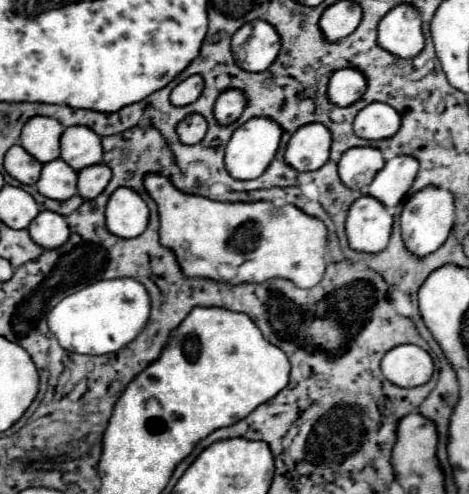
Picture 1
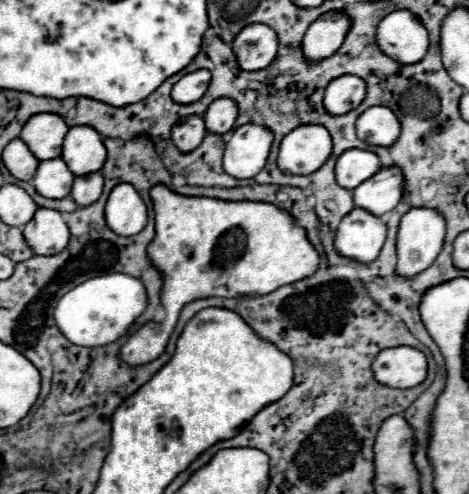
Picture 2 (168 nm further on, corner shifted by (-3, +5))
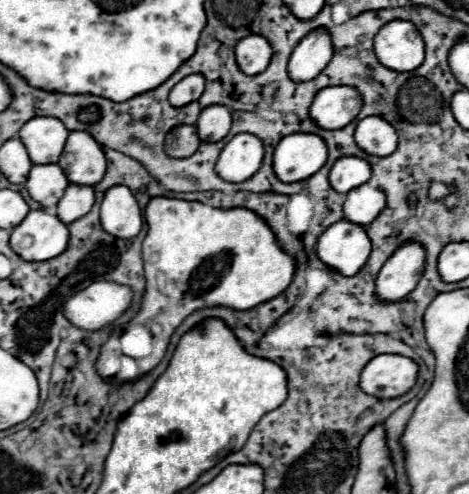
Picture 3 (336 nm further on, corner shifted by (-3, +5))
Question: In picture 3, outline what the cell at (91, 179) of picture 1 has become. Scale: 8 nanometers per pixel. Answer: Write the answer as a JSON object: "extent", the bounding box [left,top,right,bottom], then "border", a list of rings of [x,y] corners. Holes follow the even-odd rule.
{"extent":[56,185,94,225],"border":[[[68,185],[64,191],[64,197],[60,199],[56,207],[56,217],[64,223],[70,225],[72,221],[84,217],[94,205],[94,191],[92,187],[84,185]]]}

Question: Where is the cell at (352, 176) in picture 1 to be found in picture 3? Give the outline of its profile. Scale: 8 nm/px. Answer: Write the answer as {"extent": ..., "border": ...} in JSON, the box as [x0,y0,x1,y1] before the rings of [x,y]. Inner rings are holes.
{"extent":[330,157,372,193],"border":[[[340,157],[334,167],[330,169],[330,185],[338,193],[348,193],[350,189],[356,189],[364,185],[372,175],[370,165],[360,157]]]}

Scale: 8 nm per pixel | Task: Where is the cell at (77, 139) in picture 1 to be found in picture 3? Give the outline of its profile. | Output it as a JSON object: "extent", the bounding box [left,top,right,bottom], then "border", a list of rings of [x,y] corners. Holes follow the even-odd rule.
{"extent":[58,131,106,187],"border":[[[72,131],[58,165],[70,183],[94,187],[104,177],[106,157],[102,147],[86,131]]]}

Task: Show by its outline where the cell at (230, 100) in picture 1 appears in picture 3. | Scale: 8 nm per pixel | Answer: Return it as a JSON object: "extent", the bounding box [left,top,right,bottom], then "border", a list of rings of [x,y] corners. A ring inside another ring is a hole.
{"extent":[196,105,232,143],"border":[[[210,105],[200,113],[196,131],[200,141],[216,143],[228,135],[230,125],[232,125],[232,111],[224,105]]]}

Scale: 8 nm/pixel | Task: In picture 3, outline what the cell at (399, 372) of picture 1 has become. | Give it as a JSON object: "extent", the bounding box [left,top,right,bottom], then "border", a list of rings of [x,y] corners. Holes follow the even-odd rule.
{"extent":[360,355,418,399],"border":[[[378,355],[360,375],[360,389],[378,399],[394,399],[410,391],[418,377],[418,365],[402,355]]]}

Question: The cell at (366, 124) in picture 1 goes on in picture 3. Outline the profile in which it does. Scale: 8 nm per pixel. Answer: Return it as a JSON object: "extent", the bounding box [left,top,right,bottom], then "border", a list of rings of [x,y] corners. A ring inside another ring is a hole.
{"extent":[354,117,398,157],"border":[[[366,117],[356,125],[356,133],[354,133],[356,145],[368,153],[368,155],[376,155],[376,157],[386,157],[392,155],[396,151],[398,145],[398,135],[394,131],[394,127],[384,121],[382,117]]]}

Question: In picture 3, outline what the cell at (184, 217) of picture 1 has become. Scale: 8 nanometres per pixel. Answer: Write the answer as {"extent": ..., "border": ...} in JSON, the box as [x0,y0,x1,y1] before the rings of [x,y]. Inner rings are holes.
{"extent":[138,197,294,377],"border":[[[154,197],[146,207],[148,233],[142,243],[142,259],[146,273],[146,291],[142,295],[138,319],[148,323],[160,321],[160,335],[154,339],[154,351],[150,357],[138,359],[140,377],[152,371],[164,357],[174,329],[190,315],[194,309],[206,307],[228,307],[228,309],[252,309],[264,301],[278,297],[292,281],[294,259],[284,253],[266,221],[262,221],[254,211],[236,207],[236,209],[214,209],[202,203],[190,203],[184,199]]]}

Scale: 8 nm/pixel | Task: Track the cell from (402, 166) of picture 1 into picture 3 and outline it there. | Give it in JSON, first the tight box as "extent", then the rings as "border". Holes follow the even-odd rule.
{"extent":[342,183,386,227],"border":[[[368,183],[352,189],[346,195],[346,201],[342,203],[344,219],[362,227],[368,227],[384,207],[386,207],[384,193]]]}

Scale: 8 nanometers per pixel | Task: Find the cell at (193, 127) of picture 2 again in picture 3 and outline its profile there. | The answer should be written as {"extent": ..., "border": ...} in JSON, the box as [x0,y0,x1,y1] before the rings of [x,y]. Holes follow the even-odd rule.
{"extent":[164,125,200,157],"border":[[[180,125],[170,129],[164,141],[164,151],[168,157],[190,157],[200,145],[196,127],[192,125]]]}

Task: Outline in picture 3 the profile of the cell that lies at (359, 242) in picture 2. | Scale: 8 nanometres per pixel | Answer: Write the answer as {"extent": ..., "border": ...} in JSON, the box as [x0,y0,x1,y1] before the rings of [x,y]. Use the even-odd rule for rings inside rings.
{"extent":[316,219,370,275],"border":[[[346,219],[330,225],[316,243],[316,255],[320,261],[340,275],[356,275],[370,255],[370,239],[364,227]]]}

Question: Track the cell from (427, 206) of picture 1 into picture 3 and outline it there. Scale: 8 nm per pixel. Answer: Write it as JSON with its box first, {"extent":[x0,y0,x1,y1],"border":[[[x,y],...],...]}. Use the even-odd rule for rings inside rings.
{"extent":[376,243,426,301],"border":[[[418,243],[402,245],[380,269],[376,277],[376,297],[380,301],[402,301],[418,283],[424,271],[426,253]]]}

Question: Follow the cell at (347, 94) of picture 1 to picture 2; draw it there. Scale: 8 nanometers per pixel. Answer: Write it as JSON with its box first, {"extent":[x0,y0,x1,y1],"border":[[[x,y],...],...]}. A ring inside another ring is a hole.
{"extent":[324,75,366,115],"border":[[[340,75],[326,87],[324,107],[332,115],[344,115],[356,109],[366,97],[366,81],[354,75]]]}

